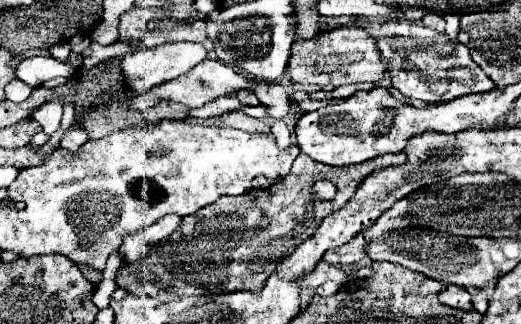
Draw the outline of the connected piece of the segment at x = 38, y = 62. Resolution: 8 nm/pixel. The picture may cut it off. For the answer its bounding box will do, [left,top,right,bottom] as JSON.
[16,57,74,87]

